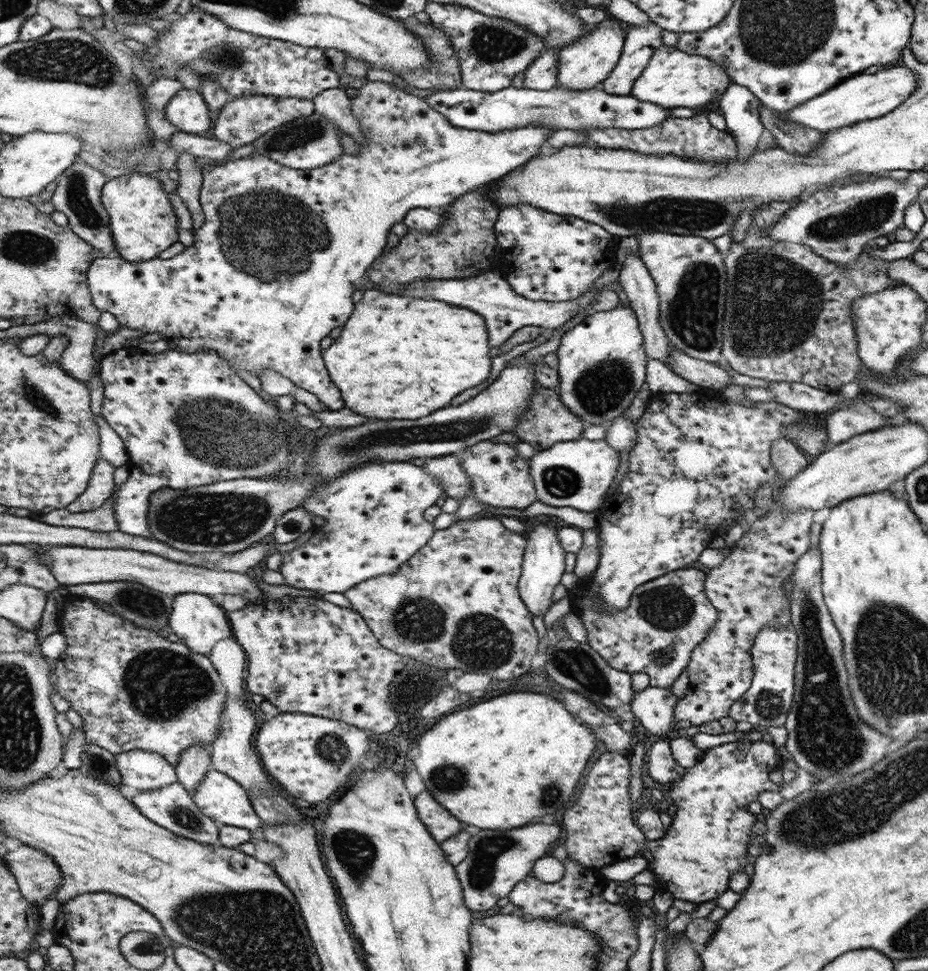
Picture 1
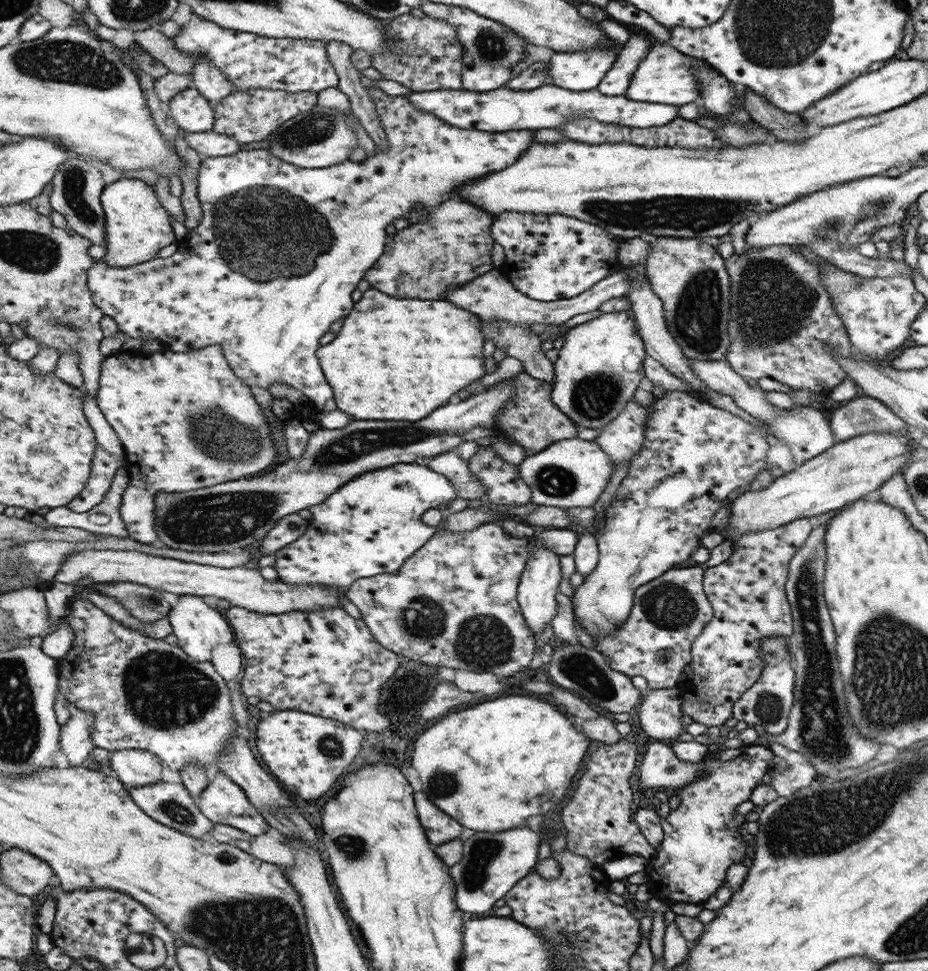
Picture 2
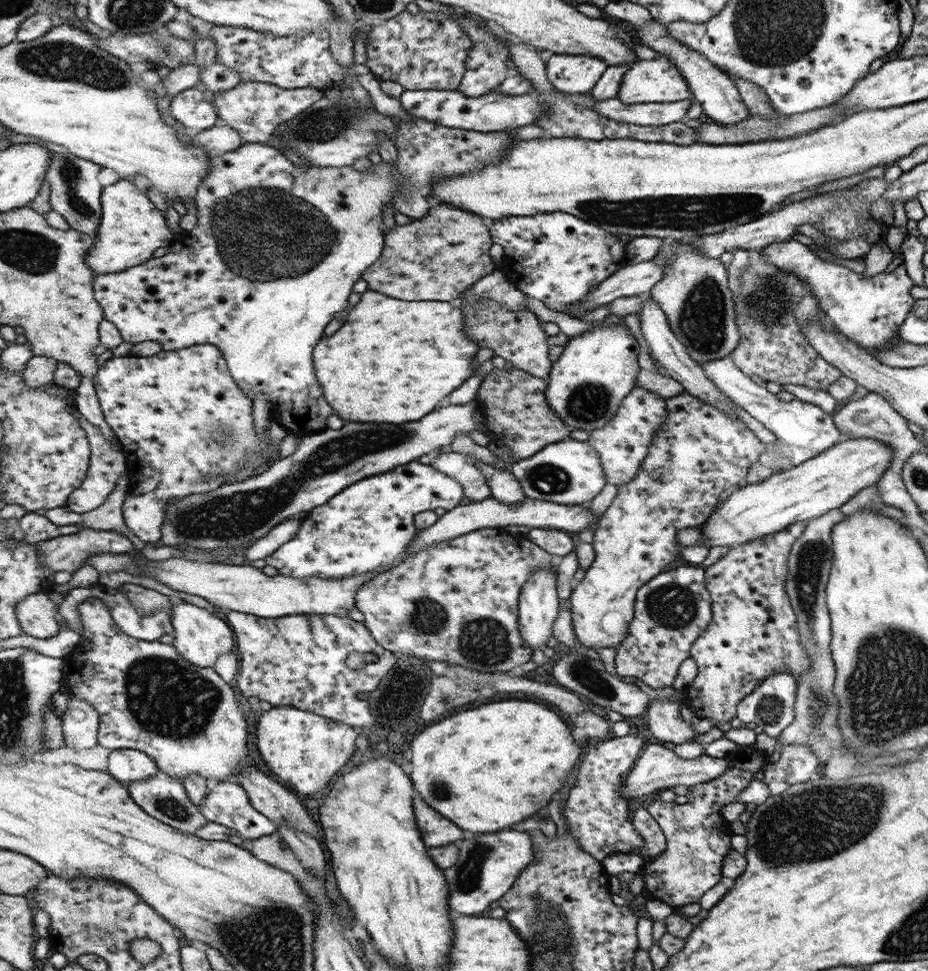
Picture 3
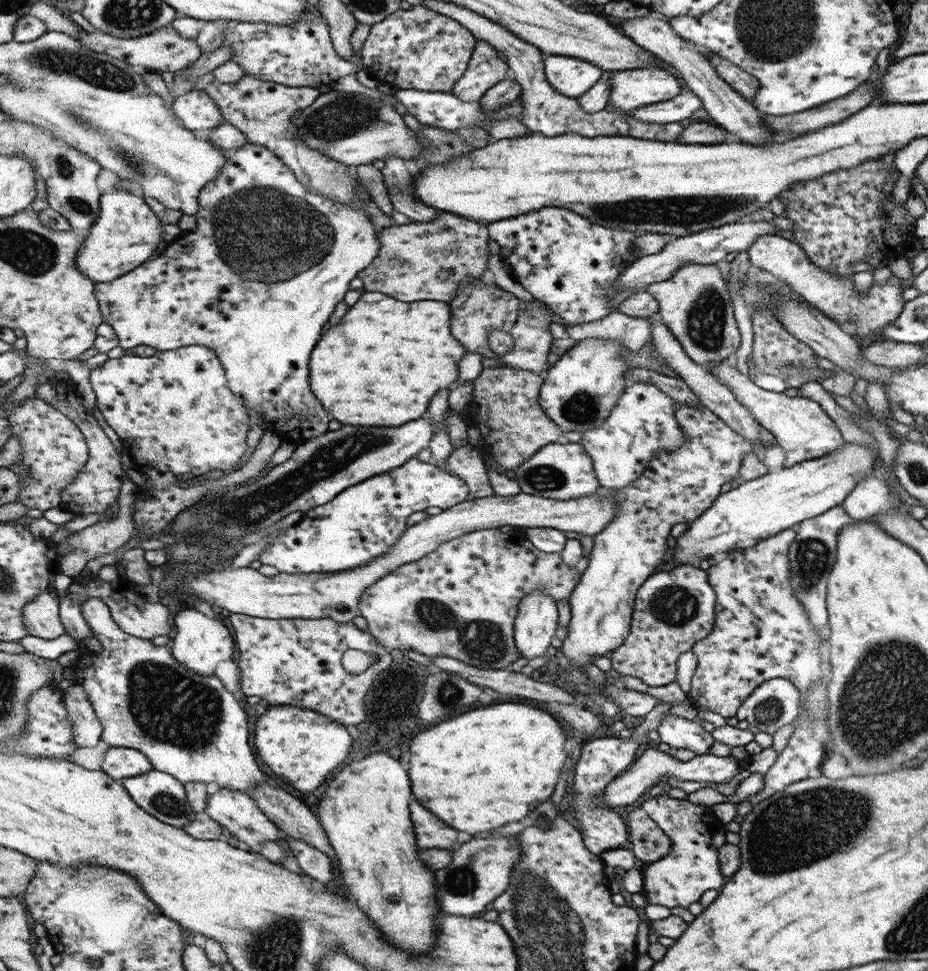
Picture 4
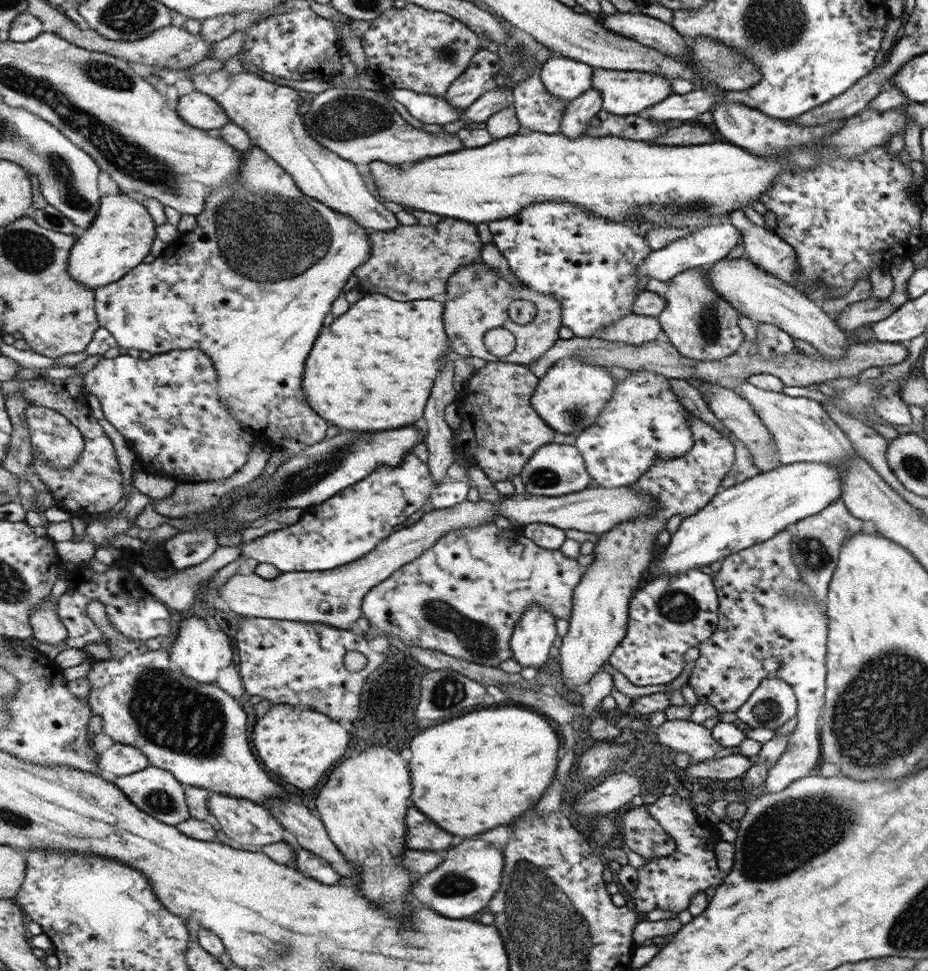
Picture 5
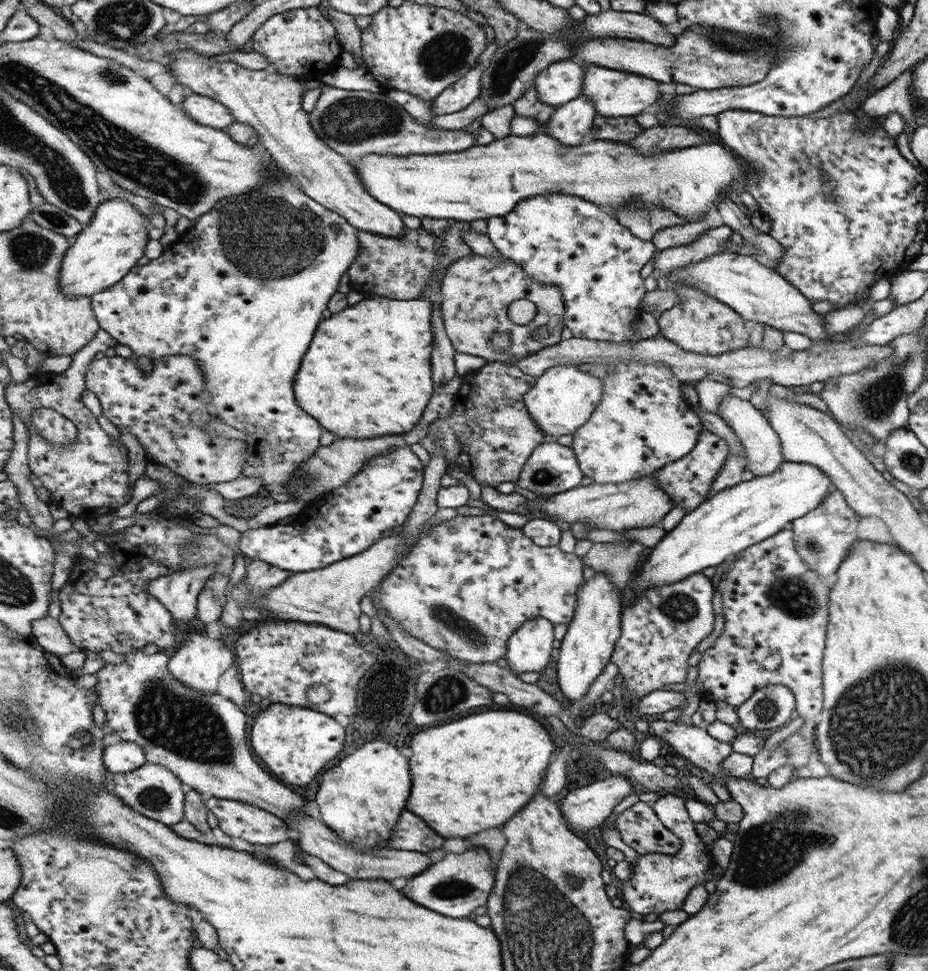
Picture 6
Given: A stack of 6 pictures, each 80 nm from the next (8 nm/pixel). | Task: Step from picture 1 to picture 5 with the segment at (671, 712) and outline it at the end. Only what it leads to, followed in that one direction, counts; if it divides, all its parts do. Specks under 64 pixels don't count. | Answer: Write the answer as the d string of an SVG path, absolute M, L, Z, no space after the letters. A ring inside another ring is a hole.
M689 719L666 720L657 730L659 744L689 754L692 760L704 762L738 753L738 747L722 745L710 730Z

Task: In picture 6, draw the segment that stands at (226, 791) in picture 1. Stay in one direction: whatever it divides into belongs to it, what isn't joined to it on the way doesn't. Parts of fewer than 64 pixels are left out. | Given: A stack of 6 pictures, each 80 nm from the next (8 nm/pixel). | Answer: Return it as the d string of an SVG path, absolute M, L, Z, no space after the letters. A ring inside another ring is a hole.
M208 796L205 804L210 808L210 812L218 818L220 827L228 836L242 838L246 842L254 845L273 845L288 841L288 824L275 813L270 813L266 809L258 808L243 801L230 800L222 797Z

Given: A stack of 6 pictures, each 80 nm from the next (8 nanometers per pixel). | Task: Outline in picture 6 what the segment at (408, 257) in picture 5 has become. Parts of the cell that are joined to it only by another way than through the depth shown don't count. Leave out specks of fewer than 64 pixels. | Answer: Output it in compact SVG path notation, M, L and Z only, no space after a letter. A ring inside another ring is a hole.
M449 221L448 230L440 242L421 227L418 230L406 229L406 236L402 238L386 238L358 230L358 246L361 246L361 250L349 268L349 276L352 282L372 284L375 295L402 301L420 299L427 282L441 286L449 266L459 258L473 254L473 250L466 246L466 241L462 240L462 235L466 235L470 228L470 223Z

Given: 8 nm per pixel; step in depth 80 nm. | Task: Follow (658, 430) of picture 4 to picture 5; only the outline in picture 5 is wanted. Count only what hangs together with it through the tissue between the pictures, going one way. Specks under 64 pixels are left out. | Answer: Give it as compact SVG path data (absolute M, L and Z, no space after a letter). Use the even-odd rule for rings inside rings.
M632 370L630 377L617 382L613 398L598 419L579 431L574 447L585 457L585 465L593 482L604 488L618 488L636 483L660 459L673 459L690 451L696 443L689 424L689 413L670 389L667 379L649 370Z

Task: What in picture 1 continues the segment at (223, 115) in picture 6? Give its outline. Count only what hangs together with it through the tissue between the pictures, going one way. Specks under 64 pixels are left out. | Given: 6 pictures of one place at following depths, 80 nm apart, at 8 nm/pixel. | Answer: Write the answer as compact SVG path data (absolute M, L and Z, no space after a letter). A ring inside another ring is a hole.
M196 89L179 90L166 105L166 118L178 128L187 133L204 132L212 126L210 109Z

